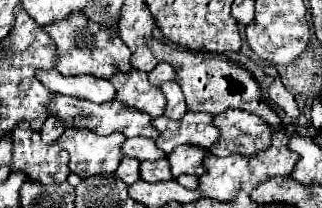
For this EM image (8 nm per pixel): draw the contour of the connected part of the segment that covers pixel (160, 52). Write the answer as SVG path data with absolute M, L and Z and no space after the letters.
M154 38L148 40L148 46L150 50L154 50L154 56L158 62L168 62L176 68L176 82L182 86L188 110L200 110L200 112L208 112L216 116L228 108L236 108L236 110L246 110L264 118L272 128L282 124L280 116L262 98L260 84L256 82L252 72L248 72L242 64L230 60L224 54L208 54L208 52L196 52L196 50L188 52L182 48L172 48L170 44L158 42Z

